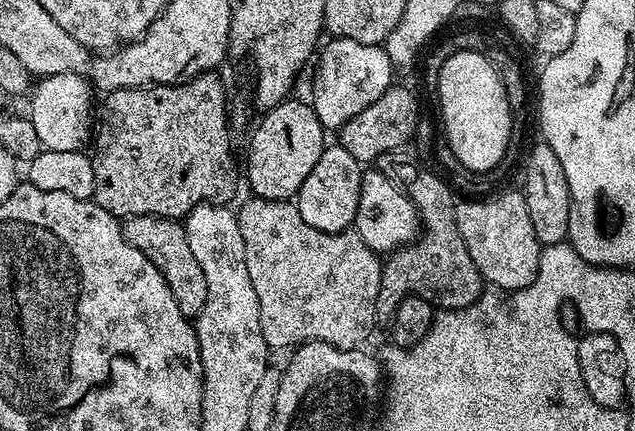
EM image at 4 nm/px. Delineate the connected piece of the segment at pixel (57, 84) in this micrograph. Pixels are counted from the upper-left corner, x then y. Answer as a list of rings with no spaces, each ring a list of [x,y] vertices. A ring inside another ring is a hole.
[[[62,72],[43,77],[36,84],[28,119],[38,134],[41,146],[52,151],[83,152],[92,141],[90,115],[94,91],[89,80],[81,73]]]

